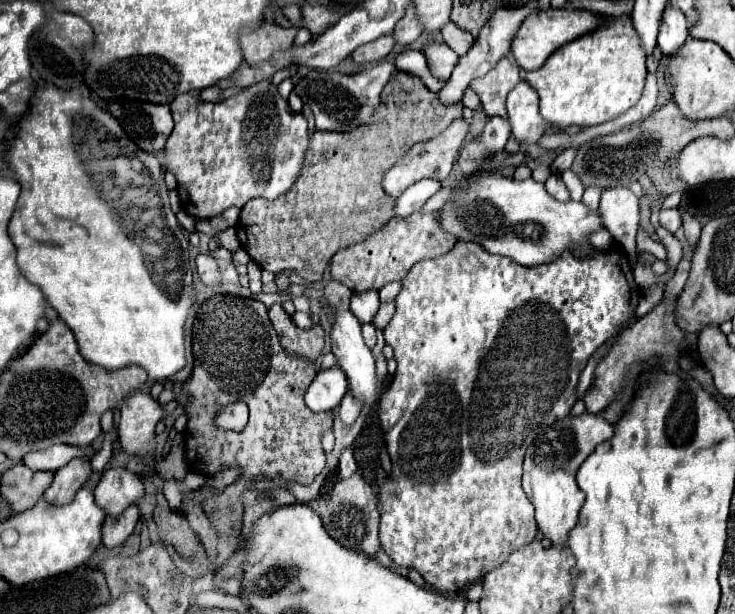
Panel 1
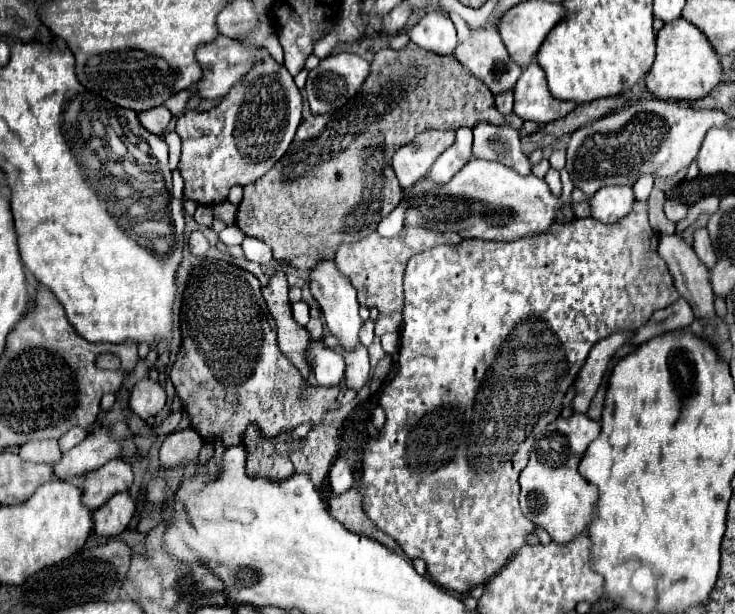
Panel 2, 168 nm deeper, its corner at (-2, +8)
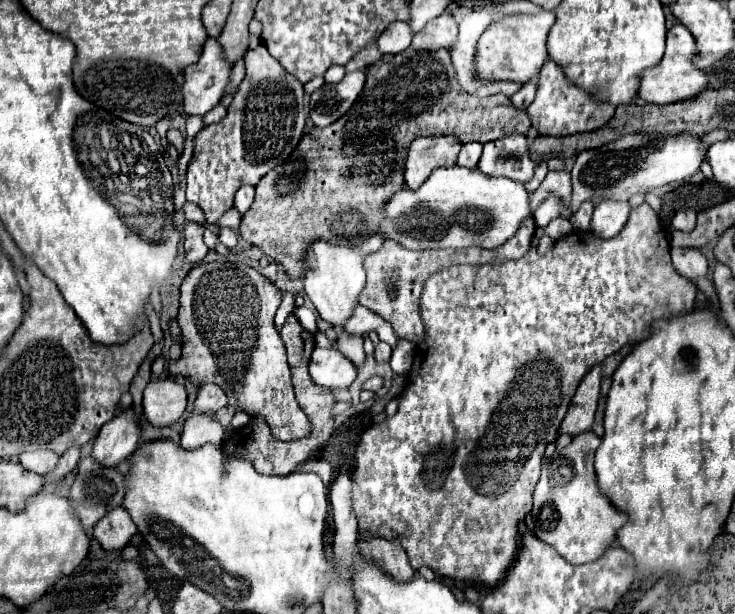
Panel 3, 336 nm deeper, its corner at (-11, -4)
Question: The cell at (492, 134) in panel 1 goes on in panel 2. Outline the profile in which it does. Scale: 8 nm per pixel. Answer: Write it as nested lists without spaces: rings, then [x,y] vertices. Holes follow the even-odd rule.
[[[507,90],[507,92],[501,92],[495,96],[495,106],[499,112],[503,114],[511,114],[513,112],[513,90]]]

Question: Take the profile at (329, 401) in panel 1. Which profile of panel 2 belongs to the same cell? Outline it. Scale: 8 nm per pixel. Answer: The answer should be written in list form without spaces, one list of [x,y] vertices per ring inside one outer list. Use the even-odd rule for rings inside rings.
[[[313,342],[309,344],[305,356],[319,386],[337,386],[341,382],[345,374],[345,364],[339,350],[327,348],[323,342]]]

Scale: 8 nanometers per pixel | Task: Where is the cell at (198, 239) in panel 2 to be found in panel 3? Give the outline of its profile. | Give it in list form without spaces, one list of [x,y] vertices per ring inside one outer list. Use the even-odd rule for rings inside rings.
[[[188,222],[186,230],[183,230],[186,258],[192,263],[202,262],[204,256],[210,252],[202,240],[202,232],[204,232],[204,228],[196,222]]]

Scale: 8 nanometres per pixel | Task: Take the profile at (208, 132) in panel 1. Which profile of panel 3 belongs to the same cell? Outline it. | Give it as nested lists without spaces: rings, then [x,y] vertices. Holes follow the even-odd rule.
[[[262,44],[256,50],[248,50],[244,60],[246,78],[228,114],[218,124],[210,124],[196,134],[194,156],[186,174],[186,200],[202,208],[208,224],[214,224],[234,206],[234,194],[240,186],[256,186],[276,164],[282,164],[304,132],[302,84]]]

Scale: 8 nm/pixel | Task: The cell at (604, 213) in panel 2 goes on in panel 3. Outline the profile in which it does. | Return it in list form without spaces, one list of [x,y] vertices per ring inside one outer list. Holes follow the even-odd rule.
[[[608,200],[600,206],[594,208],[594,216],[592,216],[592,224],[590,224],[590,232],[598,238],[612,238],[616,236],[628,216],[630,216],[632,206],[628,202],[618,202],[618,200]]]

